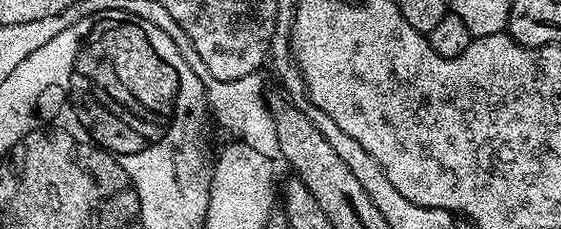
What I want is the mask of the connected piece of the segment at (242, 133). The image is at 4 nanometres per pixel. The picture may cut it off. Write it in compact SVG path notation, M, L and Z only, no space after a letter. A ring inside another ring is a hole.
M183 38L180 43L180 52L185 58L186 65L193 70L198 81L202 82L205 90L205 102L209 114L214 115L217 123L230 134L237 142L249 145L257 150L262 156L275 160L281 156L278 137L274 130L274 121L267 105L266 85L263 74L256 72L247 74L246 77L235 78L234 81L223 82L213 77L210 69L206 68L203 60L194 49L193 43L189 39Z

